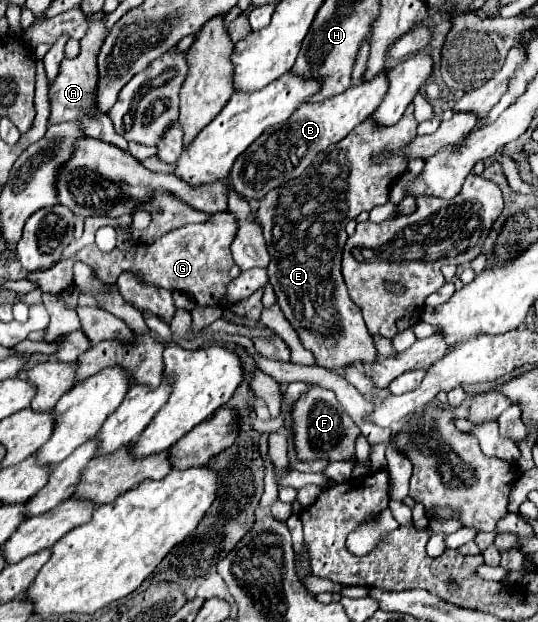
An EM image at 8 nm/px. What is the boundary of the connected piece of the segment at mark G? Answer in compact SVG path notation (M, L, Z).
M223 210L223 212L211 214L207 222L187 224L183 228L177 228L157 238L153 244L137 244L131 252L121 252L115 248L113 252L105 254L95 244L85 246L73 258L63 260L45 272L33 272L29 274L29 278L37 280L41 290L61 292L73 280L73 262L81 260L91 268L95 268L99 278L107 284L113 284L121 272L135 272L151 284L163 286L167 290L185 292L199 306L217 306L225 294L225 286L233 278L237 278L241 272L241 268L233 264L233 258L229 252L229 244L233 242L237 228L239 228L239 222L235 214L229 210Z

